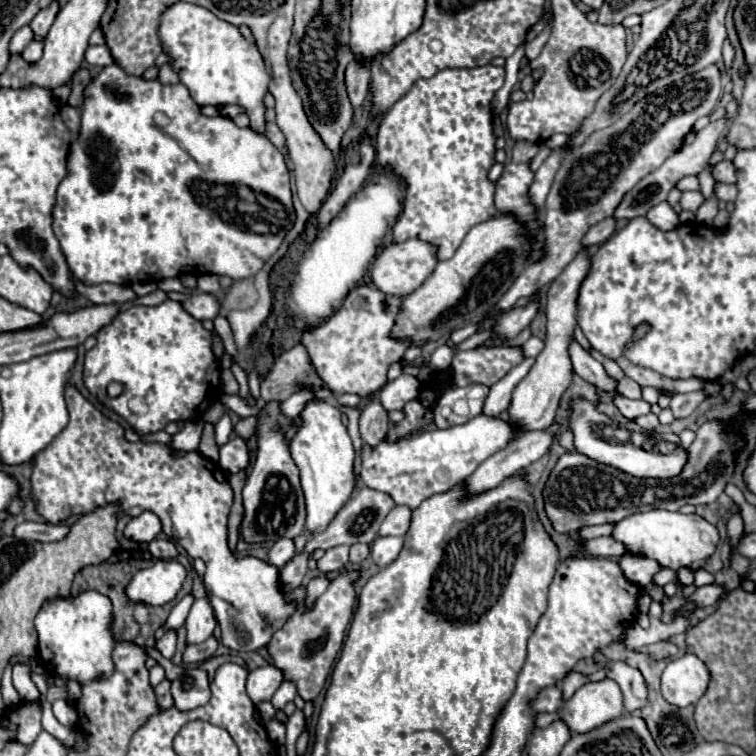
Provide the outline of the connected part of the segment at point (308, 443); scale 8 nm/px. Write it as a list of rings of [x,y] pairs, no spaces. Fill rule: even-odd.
[[[311,401],[301,413],[301,429],[291,441],[291,457],[301,471],[301,485],[307,503],[305,531],[309,535],[325,531],[339,509],[349,501],[357,481],[353,473],[355,449],[351,445],[347,427],[341,421],[341,411],[327,401]]]

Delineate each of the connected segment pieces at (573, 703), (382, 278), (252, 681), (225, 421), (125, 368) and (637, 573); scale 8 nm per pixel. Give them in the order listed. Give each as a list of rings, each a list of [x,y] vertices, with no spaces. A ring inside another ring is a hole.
[[[605,677],[595,683],[579,687],[569,701],[565,701],[559,717],[575,733],[587,733],[623,715],[623,697],[619,685]]]
[[[409,239],[405,243],[393,243],[377,255],[371,269],[371,279],[375,287],[381,289],[383,293],[405,297],[413,293],[417,287],[421,287],[421,283],[433,273],[435,265],[437,265],[437,247],[421,239]]]
[[[265,665],[251,669],[247,675],[247,695],[255,705],[261,701],[271,701],[273,693],[279,689],[281,683],[283,683],[283,673],[279,671],[279,667]]]
[[[226,412],[215,425],[215,440],[218,446],[222,446],[229,441],[232,429],[231,419]]]
[[[165,299],[157,307],[133,305],[123,311],[111,325],[97,333],[97,345],[85,355],[83,381],[91,395],[99,399],[105,407],[121,415],[139,435],[163,429],[171,421],[191,421],[201,419],[207,409],[219,401],[221,395],[221,367],[211,349],[211,333],[203,329],[201,321],[193,319],[179,301]],[[117,379],[125,385],[123,395],[117,399],[107,397],[107,385]]]
[[[625,553],[619,559],[619,563],[625,577],[641,587],[647,587],[653,581],[653,575],[663,569],[655,559],[645,559],[643,555],[633,555],[633,553]]]

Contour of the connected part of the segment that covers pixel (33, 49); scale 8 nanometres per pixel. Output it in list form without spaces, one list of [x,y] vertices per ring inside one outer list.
[[[33,39],[33,41],[25,47],[25,51],[23,51],[23,59],[27,59],[27,61],[39,61],[39,59],[41,59],[41,53],[43,53],[43,41]]]

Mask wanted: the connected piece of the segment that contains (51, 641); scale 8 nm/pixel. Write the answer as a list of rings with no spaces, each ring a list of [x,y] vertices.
[[[87,589],[75,597],[47,599],[33,623],[39,635],[37,657],[45,669],[48,685],[56,684],[65,689],[67,681],[85,685],[107,679],[113,673],[111,653],[117,639],[111,631],[111,599],[107,595]]]

